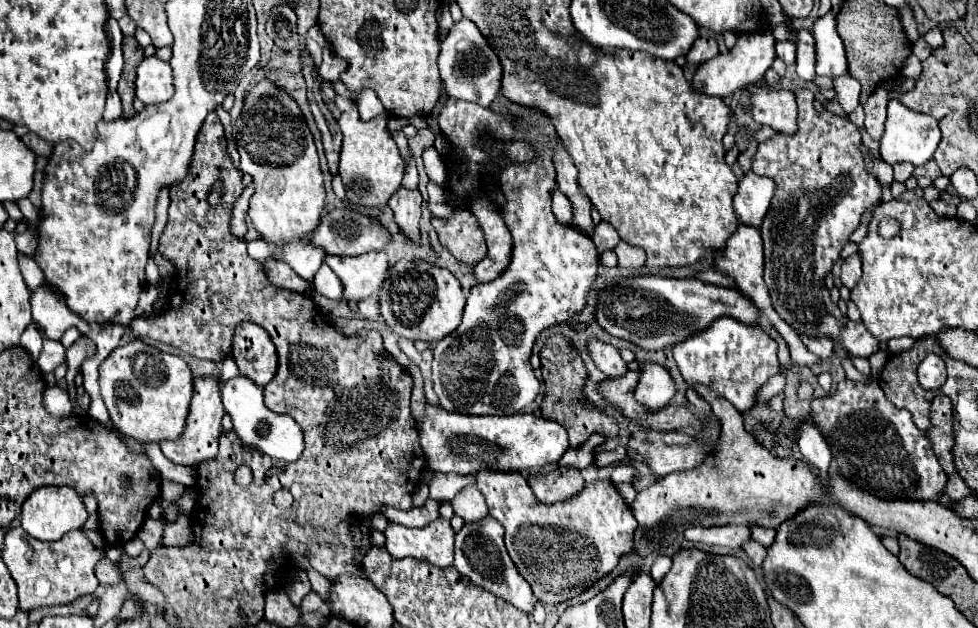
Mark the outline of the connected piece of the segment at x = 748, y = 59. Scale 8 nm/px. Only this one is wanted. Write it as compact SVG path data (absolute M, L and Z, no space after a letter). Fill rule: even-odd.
M767 31L767 35L739 35L739 43L729 51L729 55L717 55L703 65L699 65L691 87L697 93L727 97L733 95L737 89L747 89L749 85L757 85L763 81L765 71L771 67L775 59L775 39Z

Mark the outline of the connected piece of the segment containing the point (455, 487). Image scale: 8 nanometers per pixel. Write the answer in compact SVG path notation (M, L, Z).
M435 473L435 481L429 485L429 497L431 499L447 499L451 501L459 489L467 487L471 483L471 479L475 479L475 475L469 477L459 477L459 475L443 475L443 473Z

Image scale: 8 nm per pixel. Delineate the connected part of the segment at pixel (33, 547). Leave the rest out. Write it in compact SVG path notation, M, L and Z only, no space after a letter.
M21 527L9 529L3 543L3 563L19 589L19 609L31 611L37 607L69 605L75 599L95 593L99 581L93 567L99 563L101 551L97 551L81 529L69 531L59 541L45 543L29 537Z

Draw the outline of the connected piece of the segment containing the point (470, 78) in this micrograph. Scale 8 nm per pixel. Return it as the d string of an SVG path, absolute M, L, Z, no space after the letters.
M461 19L459 23L455 23L453 29L443 39L439 55L439 71L445 93L453 99L463 99L477 103L481 107L489 107L501 91L503 67L499 63L499 57L495 55L487 39L481 35L477 25L469 19Z

